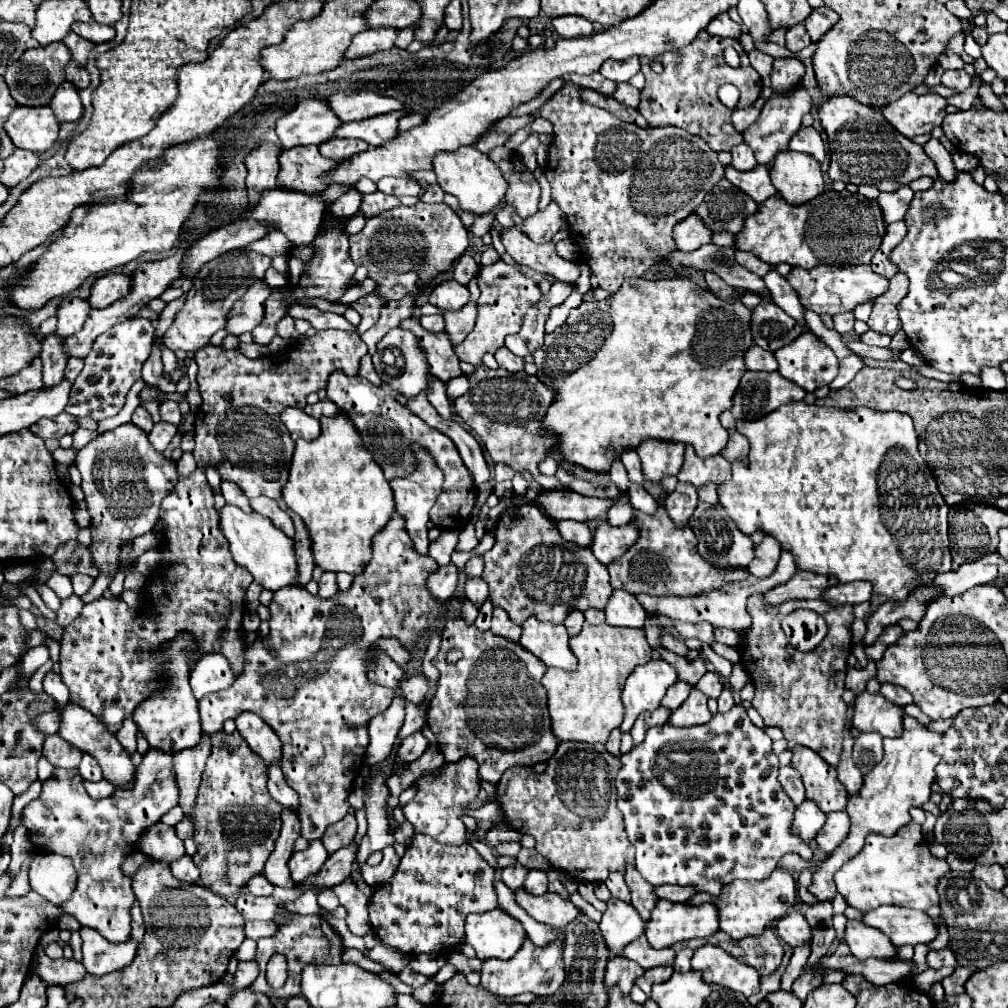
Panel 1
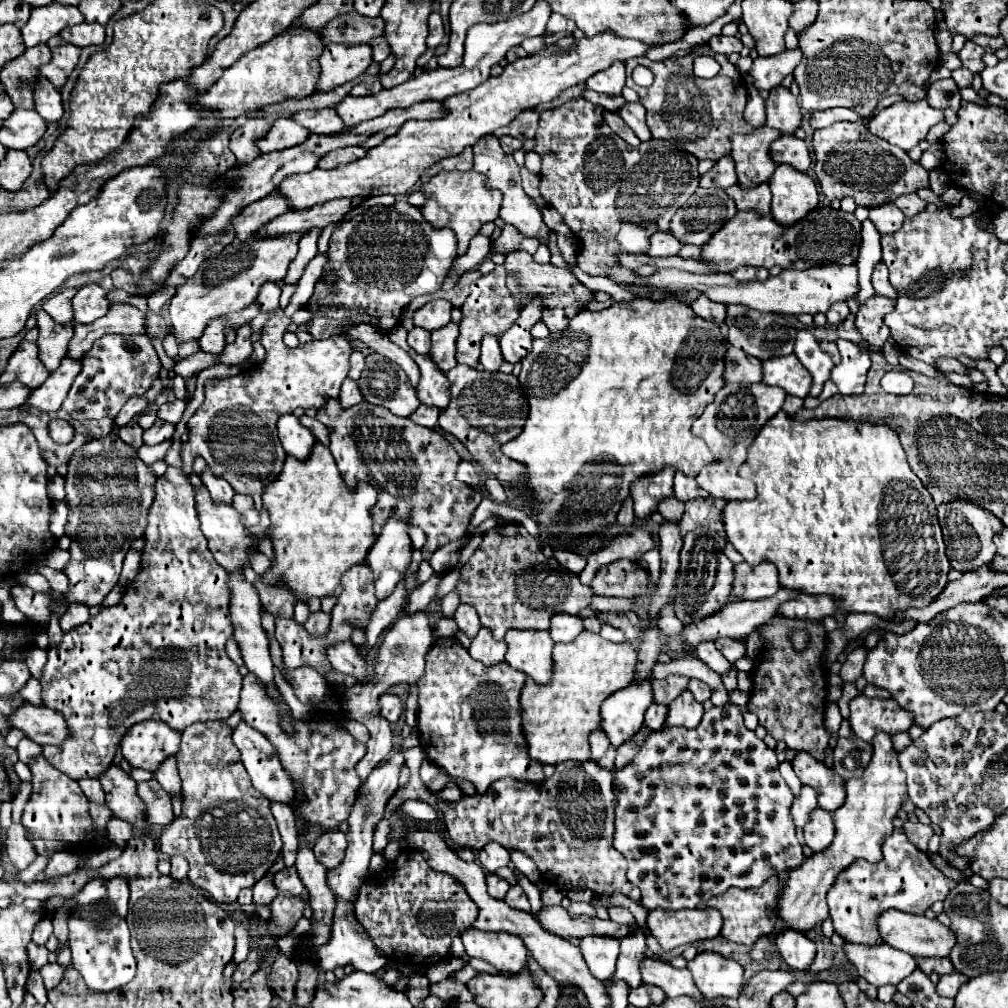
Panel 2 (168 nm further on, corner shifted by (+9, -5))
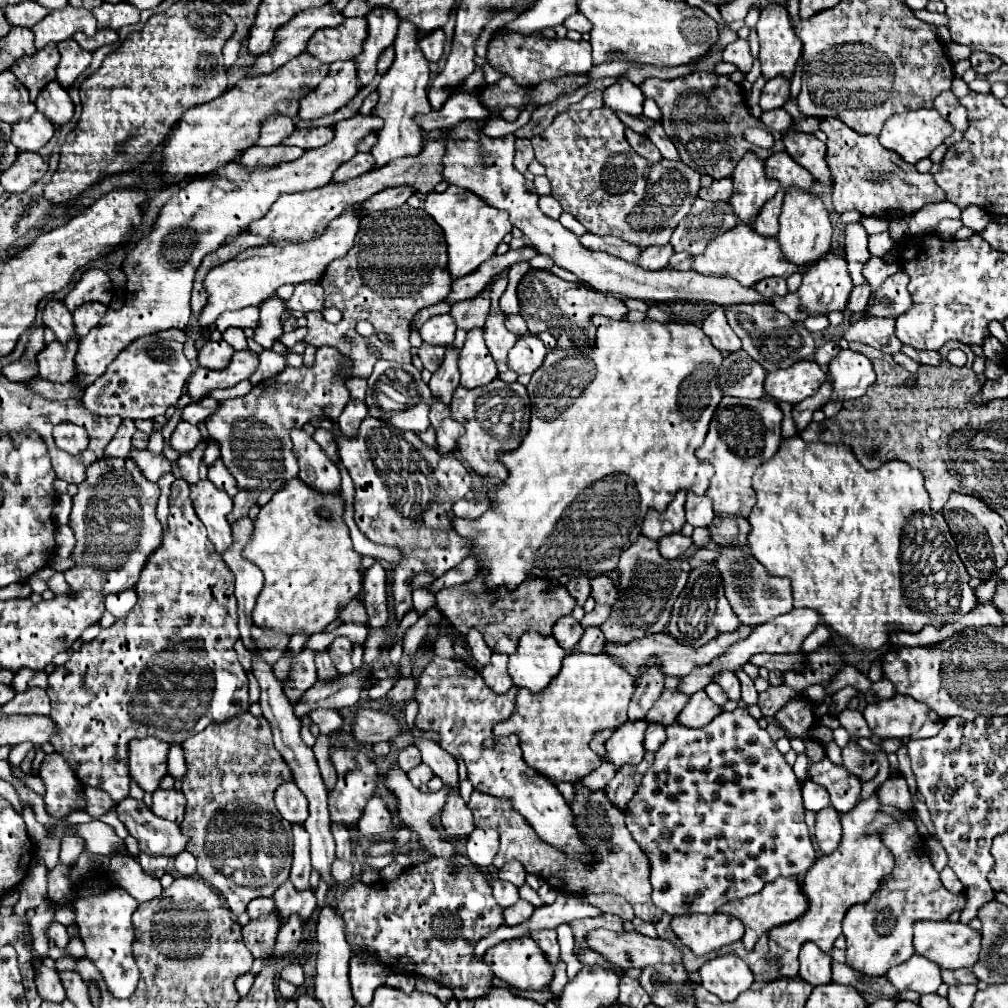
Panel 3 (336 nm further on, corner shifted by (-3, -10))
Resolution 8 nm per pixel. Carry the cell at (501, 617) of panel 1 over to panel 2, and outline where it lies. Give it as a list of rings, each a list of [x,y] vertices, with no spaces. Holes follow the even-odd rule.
[[[480,628],[480,632],[472,638],[468,652],[474,660],[480,660],[488,666],[488,664],[496,664],[496,662],[504,660],[506,644],[504,644],[504,640],[494,640],[494,636],[488,634],[486,628]]]

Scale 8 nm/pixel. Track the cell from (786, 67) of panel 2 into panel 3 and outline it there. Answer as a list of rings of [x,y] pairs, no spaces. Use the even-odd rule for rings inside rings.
[[[782,77],[770,79],[760,91],[760,107],[762,107],[762,111],[782,107],[788,101],[788,95],[790,95],[790,83],[788,81],[784,81]]]

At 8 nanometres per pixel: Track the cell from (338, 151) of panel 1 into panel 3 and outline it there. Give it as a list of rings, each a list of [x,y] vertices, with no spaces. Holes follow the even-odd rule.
[[[356,153],[356,157],[352,157],[350,161],[346,161],[344,165],[340,165],[334,173],[334,181],[336,183],[344,183],[350,181],[354,177],[360,177],[364,173],[368,173],[374,167],[374,157],[372,153]]]

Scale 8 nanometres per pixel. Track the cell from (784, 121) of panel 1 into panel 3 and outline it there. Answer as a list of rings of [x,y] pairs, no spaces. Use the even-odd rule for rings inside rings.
[[[752,151],[738,161],[732,173],[732,183],[734,189],[728,205],[732,205],[736,219],[746,225],[752,225],[756,213],[760,213],[764,203],[772,199],[780,187],[764,175],[764,161],[760,161]]]

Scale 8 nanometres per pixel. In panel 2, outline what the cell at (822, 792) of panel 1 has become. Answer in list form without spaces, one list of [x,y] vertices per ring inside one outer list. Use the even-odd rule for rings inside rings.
[[[798,752],[792,760],[792,768],[802,784],[810,786],[818,794],[818,806],[828,812],[836,812],[844,804],[846,792],[842,790],[844,778],[834,774],[824,762],[808,756],[808,752]]]

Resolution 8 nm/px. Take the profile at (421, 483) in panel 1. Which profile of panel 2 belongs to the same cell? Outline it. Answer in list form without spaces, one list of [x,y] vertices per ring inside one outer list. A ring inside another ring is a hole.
[[[408,516],[404,520],[386,520],[376,544],[370,548],[366,560],[376,574],[378,600],[392,594],[404,572],[412,562],[412,540],[408,536]]]

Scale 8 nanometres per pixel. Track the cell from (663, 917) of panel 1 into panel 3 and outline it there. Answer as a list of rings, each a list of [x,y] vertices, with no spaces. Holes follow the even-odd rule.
[[[724,913],[680,915],[672,919],[670,927],[696,955],[706,955],[724,945],[740,941],[744,935],[742,921]]]

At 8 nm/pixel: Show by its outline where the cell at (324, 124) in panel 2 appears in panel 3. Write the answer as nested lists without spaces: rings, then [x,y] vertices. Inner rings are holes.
[[[318,127],[318,129],[296,129],[290,137],[286,137],[282,143],[300,147],[300,149],[316,149],[322,147],[324,143],[332,141],[334,129],[332,127]]]

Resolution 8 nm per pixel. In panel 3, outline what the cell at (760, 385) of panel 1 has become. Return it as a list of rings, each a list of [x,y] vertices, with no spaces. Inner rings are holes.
[[[724,397],[716,407],[716,413],[710,421],[710,429],[704,445],[696,451],[700,461],[708,461],[714,467],[714,477],[706,495],[712,499],[716,515],[740,515],[748,517],[756,505],[756,493],[752,489],[750,477],[754,471],[768,459],[774,457],[780,447],[780,423],[782,411],[772,401],[762,399],[736,399]],[[760,401],[760,403],[758,403]],[[718,487],[724,487],[718,491]]]

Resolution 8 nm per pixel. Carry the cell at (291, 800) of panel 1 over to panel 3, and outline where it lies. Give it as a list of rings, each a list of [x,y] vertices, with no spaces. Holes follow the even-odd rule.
[[[292,825],[292,833],[294,833],[294,861],[290,869],[290,881],[296,887],[296,891],[306,891],[310,889],[308,879],[312,871],[308,853],[308,833],[302,825]]]

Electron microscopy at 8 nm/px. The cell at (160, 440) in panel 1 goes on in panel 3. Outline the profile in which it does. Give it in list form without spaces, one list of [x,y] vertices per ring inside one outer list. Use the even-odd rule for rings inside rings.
[[[180,421],[176,431],[172,433],[172,439],[170,439],[170,445],[174,451],[178,453],[190,453],[192,449],[196,449],[196,445],[204,441],[198,427],[188,423],[188,421]]]

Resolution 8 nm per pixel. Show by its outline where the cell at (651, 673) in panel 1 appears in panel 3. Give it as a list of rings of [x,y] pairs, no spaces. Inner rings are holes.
[[[636,721],[636,723],[624,723],[618,727],[612,737],[606,741],[606,755],[602,761],[608,761],[618,769],[624,765],[638,765],[644,757],[644,731],[648,723],[646,721]]]

